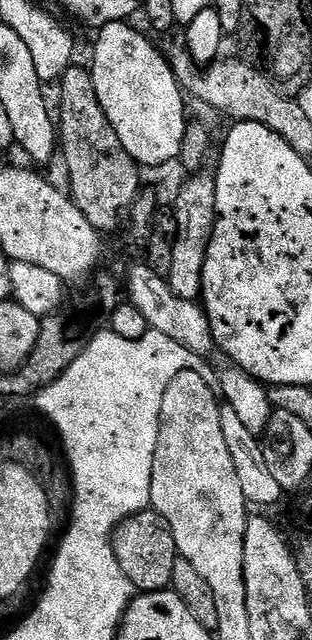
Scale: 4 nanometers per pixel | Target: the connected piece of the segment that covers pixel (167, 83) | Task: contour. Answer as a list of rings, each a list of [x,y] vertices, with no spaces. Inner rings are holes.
[[[114,22],[97,32],[98,39],[94,45],[90,70],[100,105],[112,123],[113,130],[118,134],[120,143],[124,144],[124,149],[139,166],[158,167],[170,160],[177,160],[183,145],[183,135],[188,124],[184,111],[185,96],[163,52],[161,55],[151,41],[132,25],[129,22]]]

